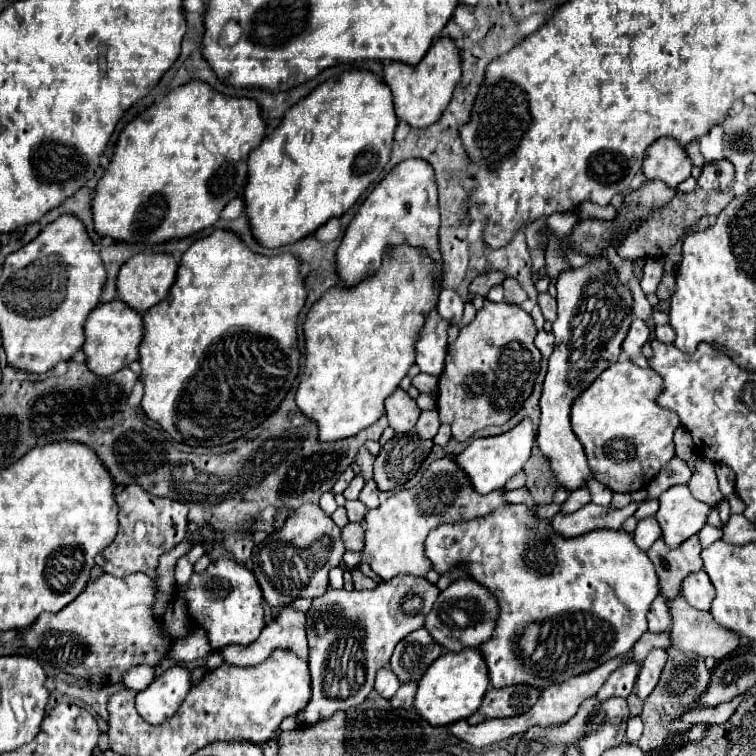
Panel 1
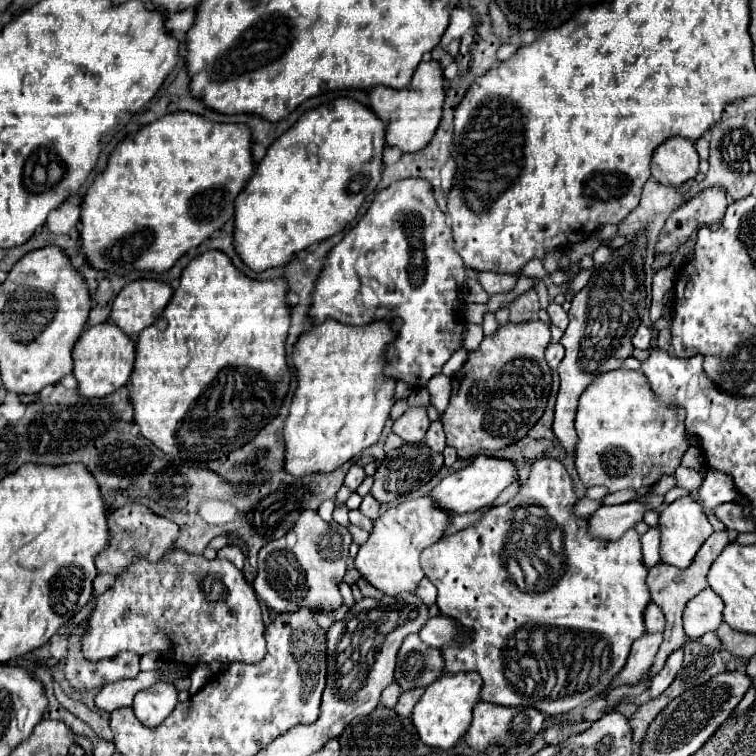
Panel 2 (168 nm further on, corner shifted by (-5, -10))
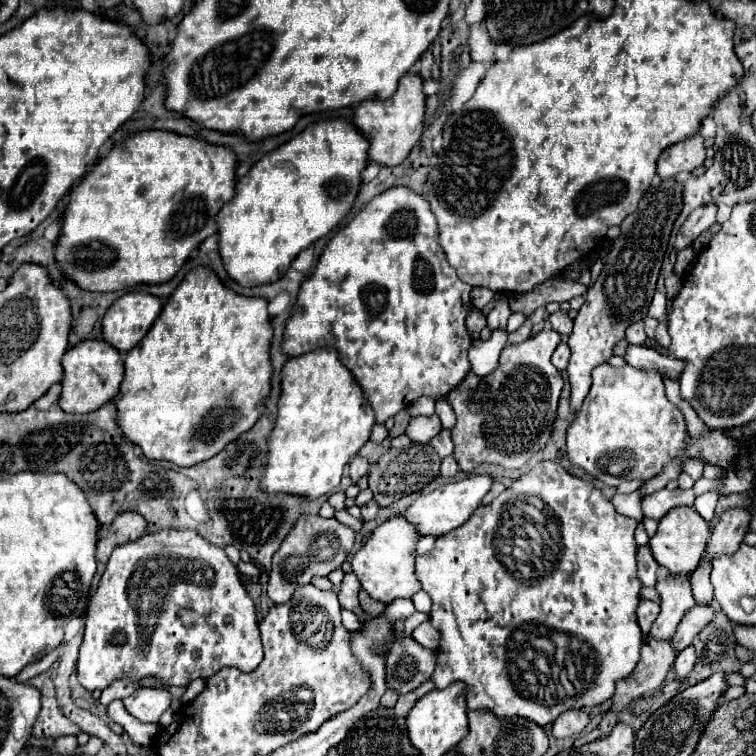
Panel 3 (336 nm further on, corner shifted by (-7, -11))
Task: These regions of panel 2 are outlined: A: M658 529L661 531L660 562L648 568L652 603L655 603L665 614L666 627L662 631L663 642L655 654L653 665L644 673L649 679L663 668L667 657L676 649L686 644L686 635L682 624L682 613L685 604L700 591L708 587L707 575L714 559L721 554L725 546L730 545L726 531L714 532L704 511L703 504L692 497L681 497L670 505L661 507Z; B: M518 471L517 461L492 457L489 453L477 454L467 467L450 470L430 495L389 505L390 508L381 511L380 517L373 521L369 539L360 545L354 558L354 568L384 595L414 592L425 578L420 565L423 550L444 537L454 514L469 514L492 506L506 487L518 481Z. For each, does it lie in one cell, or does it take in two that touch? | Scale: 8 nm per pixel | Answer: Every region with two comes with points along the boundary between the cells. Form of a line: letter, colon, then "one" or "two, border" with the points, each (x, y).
A: two, border (713, 531), (700, 545), (692, 560), (683, 568), (660, 562)
B: two, border (430, 495), (429, 497), (437, 508), (447, 510), (453, 514)

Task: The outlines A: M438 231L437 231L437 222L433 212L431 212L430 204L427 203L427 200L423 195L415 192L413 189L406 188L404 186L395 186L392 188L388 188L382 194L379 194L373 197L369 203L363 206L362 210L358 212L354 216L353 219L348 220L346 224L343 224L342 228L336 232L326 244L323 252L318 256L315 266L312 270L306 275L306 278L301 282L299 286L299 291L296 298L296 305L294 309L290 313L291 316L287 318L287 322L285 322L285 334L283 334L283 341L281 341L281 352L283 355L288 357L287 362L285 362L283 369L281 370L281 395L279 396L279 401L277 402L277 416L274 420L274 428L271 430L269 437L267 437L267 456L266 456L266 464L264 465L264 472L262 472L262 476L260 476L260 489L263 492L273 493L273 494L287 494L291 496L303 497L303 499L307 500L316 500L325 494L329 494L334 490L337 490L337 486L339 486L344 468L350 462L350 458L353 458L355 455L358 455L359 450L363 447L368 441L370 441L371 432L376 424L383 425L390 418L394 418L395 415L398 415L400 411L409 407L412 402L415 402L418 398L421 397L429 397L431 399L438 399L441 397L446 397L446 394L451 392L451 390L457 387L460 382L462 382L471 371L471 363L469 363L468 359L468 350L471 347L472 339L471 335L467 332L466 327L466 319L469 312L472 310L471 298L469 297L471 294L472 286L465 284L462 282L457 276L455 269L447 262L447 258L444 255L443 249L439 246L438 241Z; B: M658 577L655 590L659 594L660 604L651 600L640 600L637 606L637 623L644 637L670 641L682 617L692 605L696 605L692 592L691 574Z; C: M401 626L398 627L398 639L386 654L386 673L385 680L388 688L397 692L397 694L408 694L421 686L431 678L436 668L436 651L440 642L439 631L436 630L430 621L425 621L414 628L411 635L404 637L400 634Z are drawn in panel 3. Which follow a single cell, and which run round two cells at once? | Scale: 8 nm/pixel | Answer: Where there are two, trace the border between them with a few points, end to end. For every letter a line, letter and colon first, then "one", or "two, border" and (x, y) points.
A: two, border (288, 359), (317, 348), (332, 348), (353, 374), (376, 423)
B: two, border (660, 604), (658, 613), (647, 633), (648, 635)
C: two, border (410, 636), (421, 645), (435, 651)

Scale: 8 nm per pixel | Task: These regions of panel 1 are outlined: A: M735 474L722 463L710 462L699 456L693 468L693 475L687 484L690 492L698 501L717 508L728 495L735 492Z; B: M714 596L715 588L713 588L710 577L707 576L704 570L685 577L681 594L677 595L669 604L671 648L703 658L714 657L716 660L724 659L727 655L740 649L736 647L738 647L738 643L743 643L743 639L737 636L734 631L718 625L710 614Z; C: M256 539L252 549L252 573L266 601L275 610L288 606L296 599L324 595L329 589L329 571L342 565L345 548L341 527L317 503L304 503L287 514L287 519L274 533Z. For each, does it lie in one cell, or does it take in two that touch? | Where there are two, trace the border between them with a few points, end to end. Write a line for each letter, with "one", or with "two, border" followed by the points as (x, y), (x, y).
A: two, border (715, 464), (713, 469), (718, 488), (725, 498)
B: two, border (681, 593), (694, 608), (709, 612)
C: one

